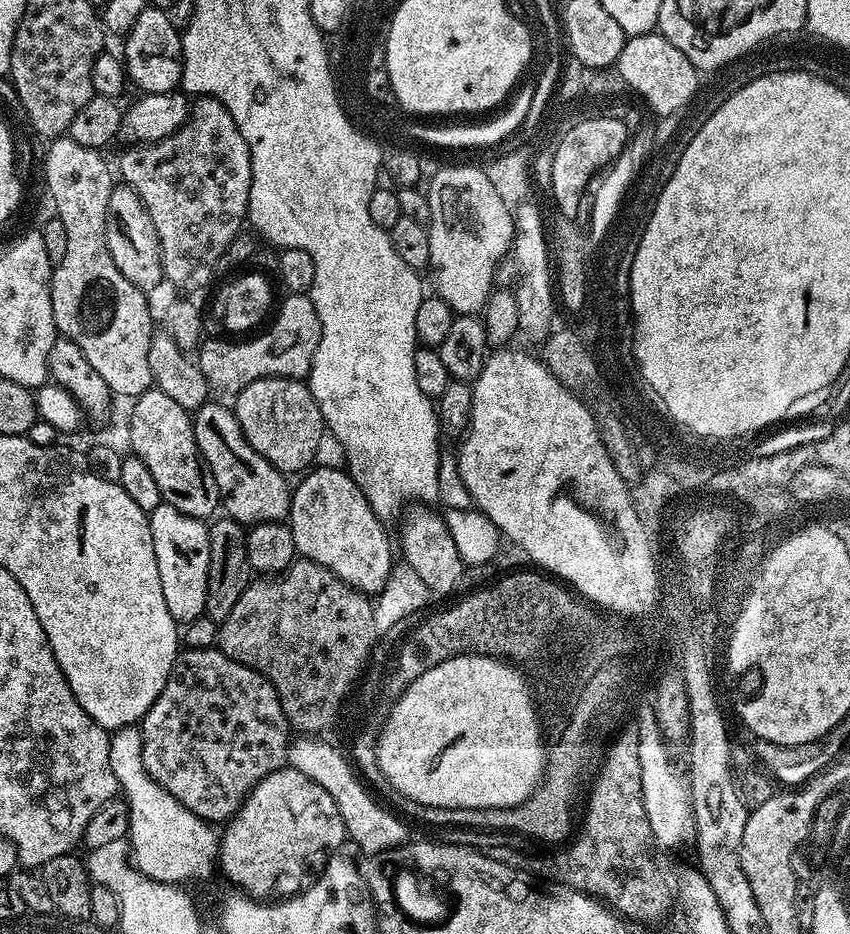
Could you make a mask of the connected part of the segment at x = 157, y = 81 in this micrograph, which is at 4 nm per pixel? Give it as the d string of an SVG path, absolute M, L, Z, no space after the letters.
M151 6L144 8L124 41L124 70L129 81L140 87L141 93L162 94L177 91L181 87L180 79L184 73L182 32L170 22L165 9Z

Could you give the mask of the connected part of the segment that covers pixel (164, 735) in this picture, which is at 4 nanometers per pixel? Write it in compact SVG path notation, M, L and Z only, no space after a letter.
M217 647L184 648L177 655L175 666L170 670L170 678L166 678L166 686L162 686L162 694L158 694L154 706L150 706L150 710L139 725L139 730L142 734L142 762L144 768L150 774L150 778L154 778L154 782L158 782L165 788L186 810L190 810L197 818L205 822L213 822L212 820L227 822L231 820L245 798L248 797L253 786L262 778L266 778L272 772L277 772L288 763L288 746L290 743L288 732L290 733L290 725L286 714L282 710L274 686L265 676L258 674L252 668L234 662L229 656L222 654Z

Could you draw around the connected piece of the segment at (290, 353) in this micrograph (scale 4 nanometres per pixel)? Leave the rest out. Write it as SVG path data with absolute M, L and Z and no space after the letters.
M288 294L285 297L280 313L279 308L275 313L276 321L272 325L269 323L261 336L241 339L244 340L241 344L205 339L199 345L198 363L209 389L235 394L250 386L250 382L258 382L267 376L284 376L287 380L307 377L322 338L322 326L311 295Z

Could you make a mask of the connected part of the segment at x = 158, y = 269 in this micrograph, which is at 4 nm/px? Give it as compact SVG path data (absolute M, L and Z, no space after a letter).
M120 182L113 187L108 207L108 225L106 226L106 242L110 250L110 258L114 258L114 266L122 270L125 278L136 288L151 290L165 279L164 267L160 261L160 242L154 226L150 222L150 214L146 206L138 198L138 194L127 184Z

